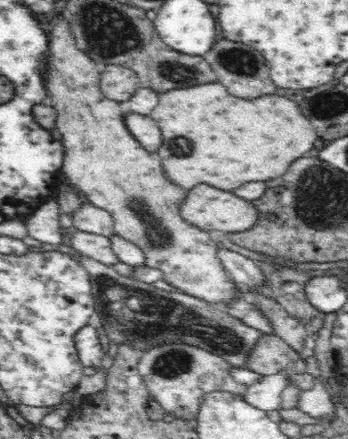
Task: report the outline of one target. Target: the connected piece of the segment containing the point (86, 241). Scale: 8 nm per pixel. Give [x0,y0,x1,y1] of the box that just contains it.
[70,231,120,266]

